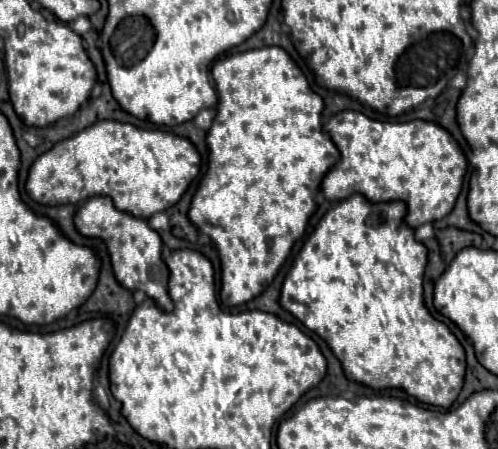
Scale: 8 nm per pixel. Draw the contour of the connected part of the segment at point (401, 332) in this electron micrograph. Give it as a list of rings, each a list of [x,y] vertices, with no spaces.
[[[353,194],[351,198],[347,198],[347,200],[339,202],[337,206],[333,206],[323,216],[323,220],[317,224],[317,228],[313,230],[313,234],[307,238],[307,242],[301,248],[301,252],[293,260],[293,266],[291,266],[289,274],[285,276],[285,282],[283,282],[283,288],[281,288],[281,306],[285,310],[289,310],[295,318],[299,318],[309,330],[317,332],[329,344],[329,348],[333,350],[333,354],[343,364],[343,370],[345,370],[347,378],[357,380],[361,384],[367,384],[369,388],[375,388],[375,390],[381,390],[381,388],[403,388],[411,396],[415,396],[417,400],[421,400],[425,404],[449,408],[455,402],[455,398],[459,396],[461,388],[463,388],[467,356],[465,356],[465,348],[455,338],[455,334],[449,330],[449,326],[445,322],[435,320],[431,316],[431,312],[425,308],[425,300],[423,300],[423,276],[425,276],[425,266],[427,266],[427,254],[429,252],[415,238],[415,228],[411,228],[405,222],[405,214],[407,214],[407,204],[405,202],[369,202],[363,194]]]

